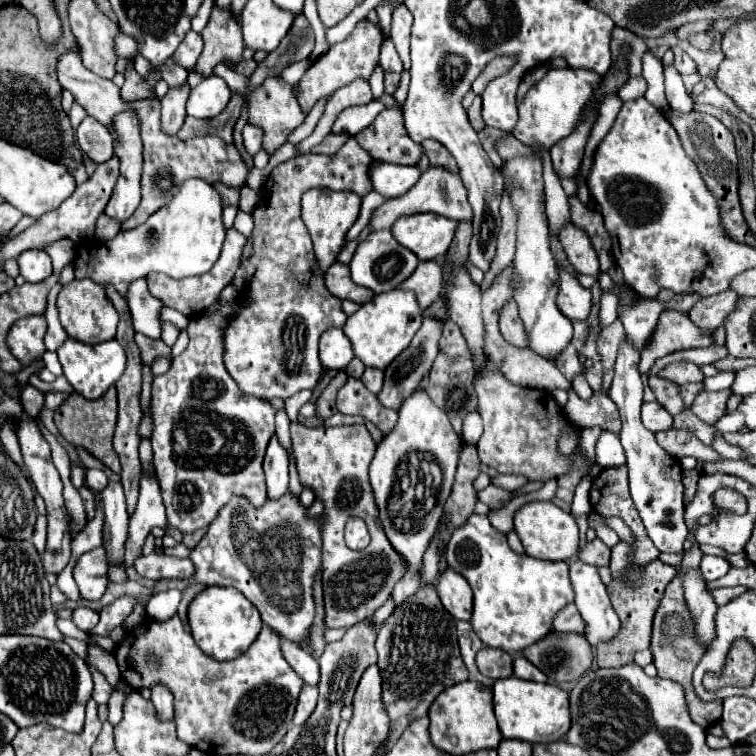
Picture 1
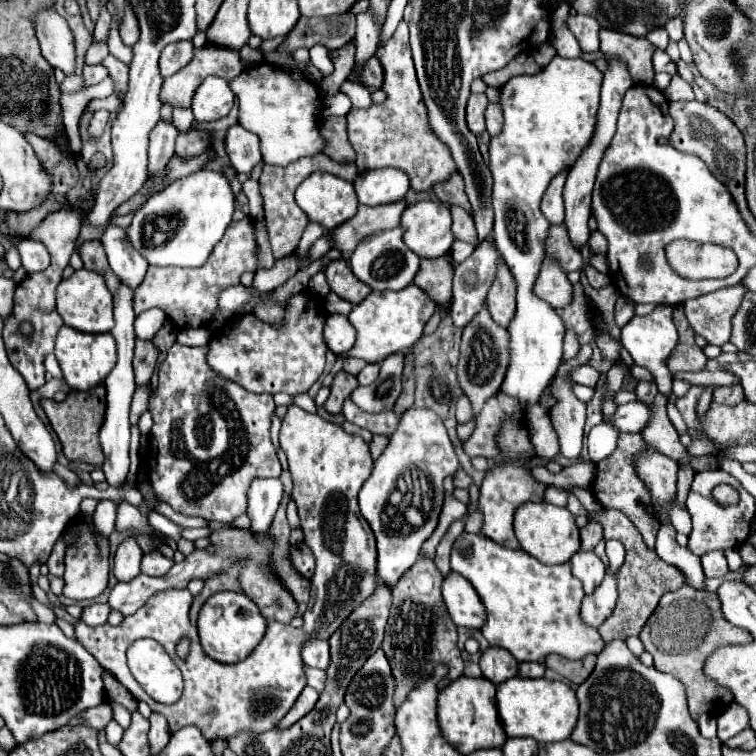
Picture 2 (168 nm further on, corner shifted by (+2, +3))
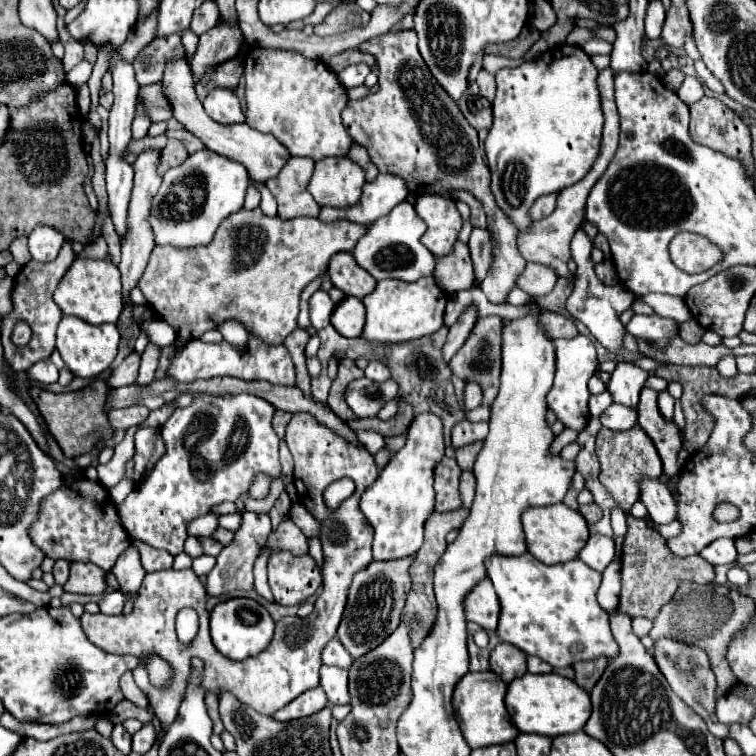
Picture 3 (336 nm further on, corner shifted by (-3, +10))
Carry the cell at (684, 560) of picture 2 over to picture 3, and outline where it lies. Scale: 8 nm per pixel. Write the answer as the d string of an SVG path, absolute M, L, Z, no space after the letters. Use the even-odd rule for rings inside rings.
M642 478L638 482L640 488L640 502L646 506L650 520L656 524L668 524L676 520L676 506L674 498L666 484L652 478Z

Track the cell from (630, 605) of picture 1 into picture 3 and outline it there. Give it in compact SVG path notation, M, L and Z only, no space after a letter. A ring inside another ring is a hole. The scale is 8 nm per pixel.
M628 514L628 534L622 548L622 592L620 592L620 612L626 612L630 618L644 616L654 620L664 604L668 604L678 588L678 582L690 580L696 584L712 584L714 582L714 566L706 562L702 556L690 558L674 558L670 550L666 550L666 540L642 518L634 518Z

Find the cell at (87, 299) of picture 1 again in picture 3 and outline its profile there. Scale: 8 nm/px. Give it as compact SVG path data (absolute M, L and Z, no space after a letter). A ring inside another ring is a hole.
M76 258L64 278L60 280L54 302L60 306L64 314L86 320L88 324L104 324L118 322L122 312L122 284L120 270L110 260L92 260L92 258Z

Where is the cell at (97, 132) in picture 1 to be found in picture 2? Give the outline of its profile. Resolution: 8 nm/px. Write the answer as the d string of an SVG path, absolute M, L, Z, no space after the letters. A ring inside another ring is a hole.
M95 111L89 121L89 135L93 139L99 139L107 127L107 121L109 121L109 111Z

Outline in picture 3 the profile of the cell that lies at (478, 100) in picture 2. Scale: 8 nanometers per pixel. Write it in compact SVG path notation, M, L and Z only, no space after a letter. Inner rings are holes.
M476 82L468 84L466 92L458 100L458 106L466 116L466 120L470 122L470 126L474 126L476 130L482 130L482 128L488 130L492 126L492 104L478 92Z

